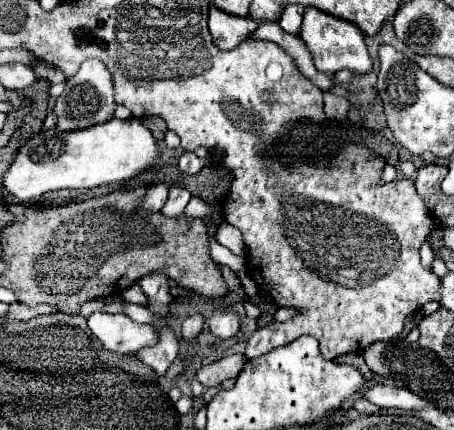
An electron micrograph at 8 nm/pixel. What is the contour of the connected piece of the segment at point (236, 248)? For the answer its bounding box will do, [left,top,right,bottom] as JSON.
[216,223,246,255]

